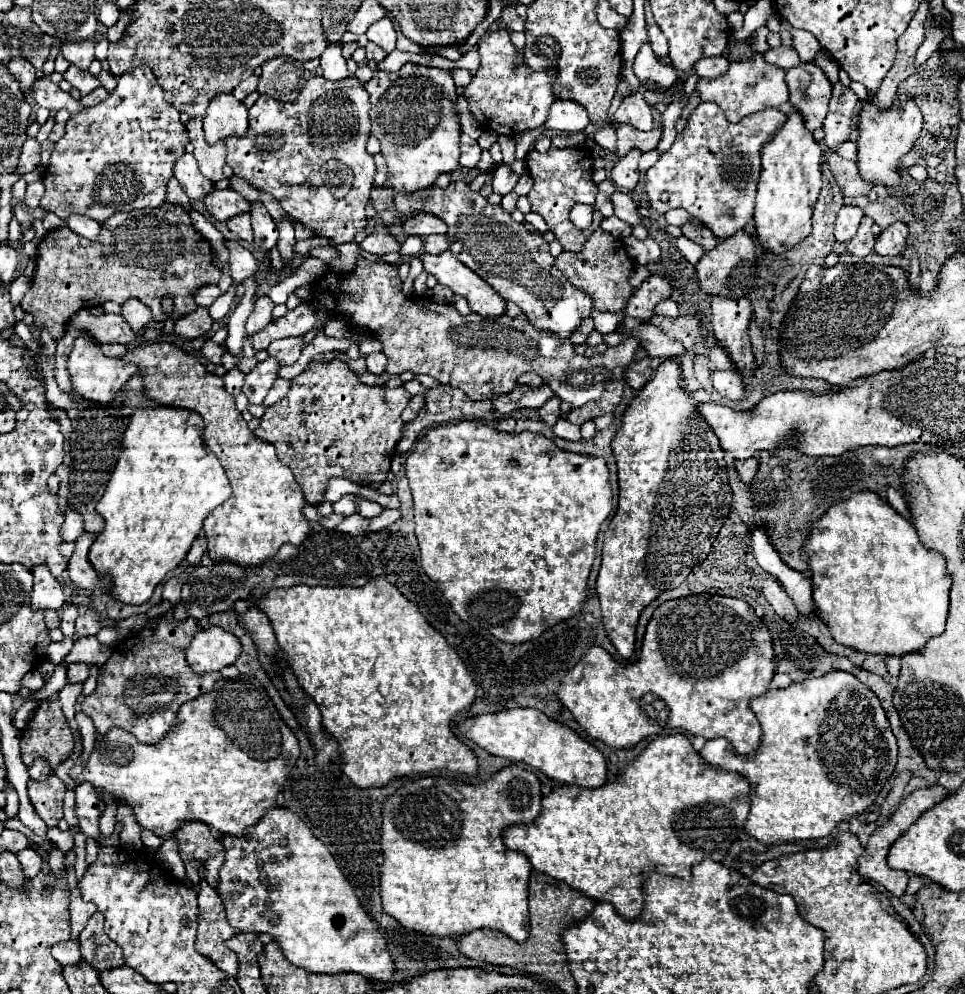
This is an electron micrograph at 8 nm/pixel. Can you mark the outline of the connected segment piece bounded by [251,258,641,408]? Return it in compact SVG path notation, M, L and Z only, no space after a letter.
M359 258L357 268L351 274L325 274L313 286L313 298L315 302L303 302L303 306L289 310L283 318L273 320L267 328L253 334L253 348L265 350L277 338L303 336L315 326L321 328L315 310L317 306L327 306L351 320L353 326L365 326L375 332L383 344L383 354L389 358L389 374L401 374L405 370L429 374L441 384L461 388L471 400L487 400L491 396L511 392L517 378L525 374L525 370L533 370L561 400L569 402L573 408L581 408L591 402L591 396L593 400L595 396L603 396L605 386L617 380L617 376L619 380L623 378L623 372L633 362L633 354L641 346L635 336L629 336L619 346L607 348L595 358L579 356L573 352L573 344L569 344L569 340L561 340L551 332L535 330L525 316L481 316L477 312L463 316L453 304L441 304L419 296L403 296L397 268L381 260L369 262Z

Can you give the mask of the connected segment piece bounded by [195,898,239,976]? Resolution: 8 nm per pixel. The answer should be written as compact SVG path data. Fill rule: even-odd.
M217 898L213 904L209 904L205 910L199 912L199 928L197 928L197 942L195 948L203 956L211 958L215 966L229 976L237 974L239 960L237 954L229 952L225 942L235 934L235 928L227 920L225 906Z

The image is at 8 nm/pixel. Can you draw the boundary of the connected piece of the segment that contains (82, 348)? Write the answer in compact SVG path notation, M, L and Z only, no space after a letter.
M81 330L79 338L75 340L75 348L69 356L69 364L67 370L71 374L73 380L73 390L83 396L85 400L91 402L103 402L103 404L111 404L115 394L119 392L119 388L133 376L137 374L137 366L125 362L123 358L113 358L113 356L105 356L101 342L95 340L95 336L89 330Z

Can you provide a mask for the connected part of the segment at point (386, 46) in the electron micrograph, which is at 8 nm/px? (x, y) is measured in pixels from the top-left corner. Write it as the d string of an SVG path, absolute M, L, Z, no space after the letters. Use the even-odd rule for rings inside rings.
M383 18L383 20L375 22L367 30L367 38L369 38L369 42L381 46L385 52L395 50L395 38L397 38L397 34L395 34L395 28L393 28L393 22L389 18Z

